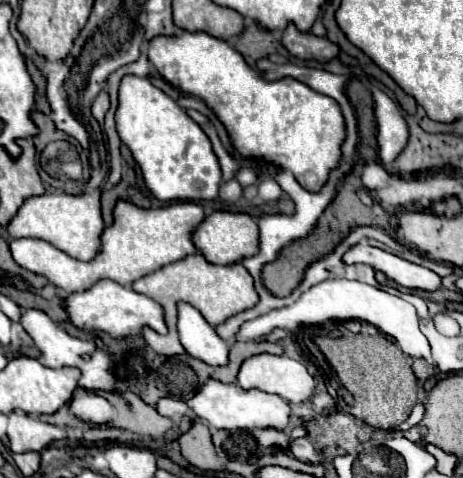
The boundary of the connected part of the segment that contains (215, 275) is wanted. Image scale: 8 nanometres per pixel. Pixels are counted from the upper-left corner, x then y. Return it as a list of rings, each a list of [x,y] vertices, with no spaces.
[[[198,252],[186,256],[178,262],[172,262],[166,268],[160,268],[148,276],[142,276],[140,280],[136,280],[132,284],[132,288],[136,292],[150,296],[164,308],[164,320],[168,326],[168,334],[162,336],[158,332],[154,332],[152,328],[144,328],[140,332],[142,338],[148,342],[148,346],[162,356],[178,356],[184,352],[184,348],[178,340],[178,332],[176,332],[176,302],[180,302],[180,300],[190,302],[210,322],[210,326],[218,326],[226,318],[242,312],[246,308],[252,308],[258,302],[258,294],[254,290],[252,278],[240,262],[218,266],[218,264],[206,262],[204,256]]]

